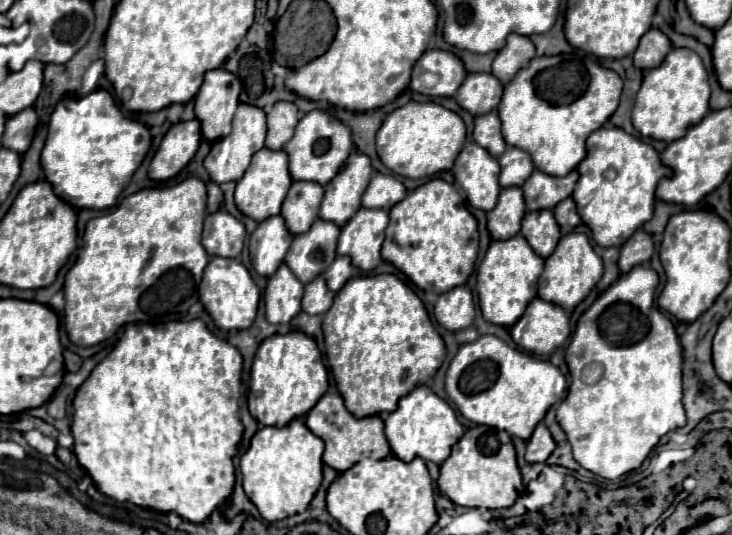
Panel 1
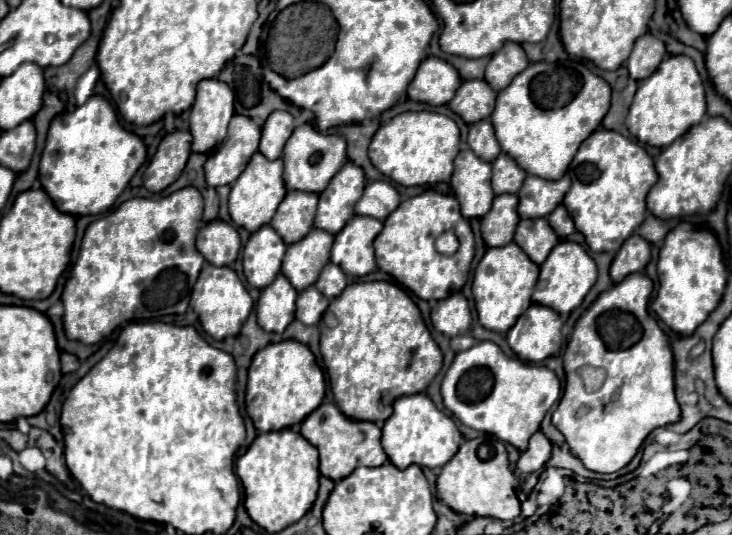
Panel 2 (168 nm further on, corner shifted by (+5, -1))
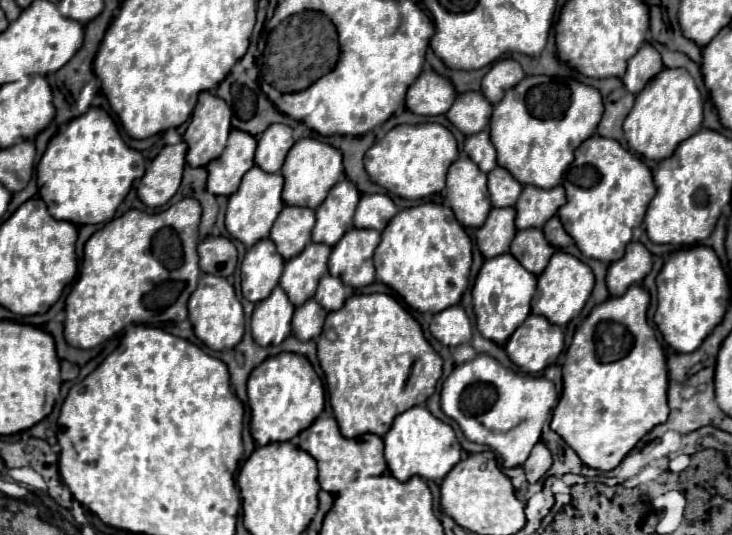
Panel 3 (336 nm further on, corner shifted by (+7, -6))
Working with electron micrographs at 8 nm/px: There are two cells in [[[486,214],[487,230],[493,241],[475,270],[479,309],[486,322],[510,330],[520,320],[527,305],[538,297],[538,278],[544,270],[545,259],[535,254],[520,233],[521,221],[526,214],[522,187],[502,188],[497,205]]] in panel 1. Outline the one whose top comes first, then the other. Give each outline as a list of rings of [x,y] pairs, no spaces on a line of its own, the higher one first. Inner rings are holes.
[[[522,187],[502,188],[498,202],[486,212],[487,230],[492,240],[514,238],[521,230],[521,221],[526,214]]]
[[[521,233],[511,239],[492,241],[484,257],[475,270],[480,312],[486,322],[510,330],[520,320],[527,305],[538,297],[538,278],[544,270],[545,259],[535,254]]]

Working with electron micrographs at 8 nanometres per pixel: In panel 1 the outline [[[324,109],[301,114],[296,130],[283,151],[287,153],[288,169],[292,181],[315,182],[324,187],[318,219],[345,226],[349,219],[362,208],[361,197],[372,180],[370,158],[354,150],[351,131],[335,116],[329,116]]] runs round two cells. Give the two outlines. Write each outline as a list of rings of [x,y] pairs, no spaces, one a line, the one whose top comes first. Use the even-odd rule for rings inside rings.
[[[320,108],[301,114],[292,138],[283,148],[287,153],[292,181],[315,182],[325,187],[326,183],[336,177],[346,158],[354,150],[354,142],[348,126],[337,116],[333,118],[323,111],[324,109]]]
[[[353,150],[336,177],[326,183],[318,219],[345,226],[362,208],[361,197],[374,172],[370,158]]]

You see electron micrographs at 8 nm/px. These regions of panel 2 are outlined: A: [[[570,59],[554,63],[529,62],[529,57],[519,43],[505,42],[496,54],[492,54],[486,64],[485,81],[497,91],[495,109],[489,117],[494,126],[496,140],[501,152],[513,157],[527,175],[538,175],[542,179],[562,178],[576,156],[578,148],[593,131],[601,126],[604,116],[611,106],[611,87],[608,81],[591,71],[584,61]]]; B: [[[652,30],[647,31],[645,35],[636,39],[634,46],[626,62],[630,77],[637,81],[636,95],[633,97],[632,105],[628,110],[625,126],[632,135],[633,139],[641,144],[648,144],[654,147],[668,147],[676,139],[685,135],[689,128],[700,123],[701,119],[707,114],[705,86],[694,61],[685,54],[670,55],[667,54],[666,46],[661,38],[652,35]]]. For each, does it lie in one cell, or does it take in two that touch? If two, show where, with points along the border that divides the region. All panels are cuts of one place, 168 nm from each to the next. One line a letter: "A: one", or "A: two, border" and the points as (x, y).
A: two, border (529, 62), (502, 90), (497, 92)
B: two, border (667, 54), (648, 76), (637, 81)

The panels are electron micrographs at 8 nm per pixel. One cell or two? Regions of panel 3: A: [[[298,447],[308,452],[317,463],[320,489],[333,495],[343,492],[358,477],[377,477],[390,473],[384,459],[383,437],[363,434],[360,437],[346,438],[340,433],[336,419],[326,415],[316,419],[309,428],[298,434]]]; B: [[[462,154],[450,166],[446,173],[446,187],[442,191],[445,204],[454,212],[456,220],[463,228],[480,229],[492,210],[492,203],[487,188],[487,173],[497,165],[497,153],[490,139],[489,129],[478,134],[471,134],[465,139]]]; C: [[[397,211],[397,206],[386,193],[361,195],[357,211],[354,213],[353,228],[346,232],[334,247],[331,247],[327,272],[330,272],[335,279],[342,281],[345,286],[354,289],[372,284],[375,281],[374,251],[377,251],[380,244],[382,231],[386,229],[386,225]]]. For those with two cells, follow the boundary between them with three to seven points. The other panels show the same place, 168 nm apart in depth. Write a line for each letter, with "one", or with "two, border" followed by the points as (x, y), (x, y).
A: one
B: two, border (463, 155), (468, 156), (486, 173)
C: two, border (353, 227), (373, 228), (380, 233)

